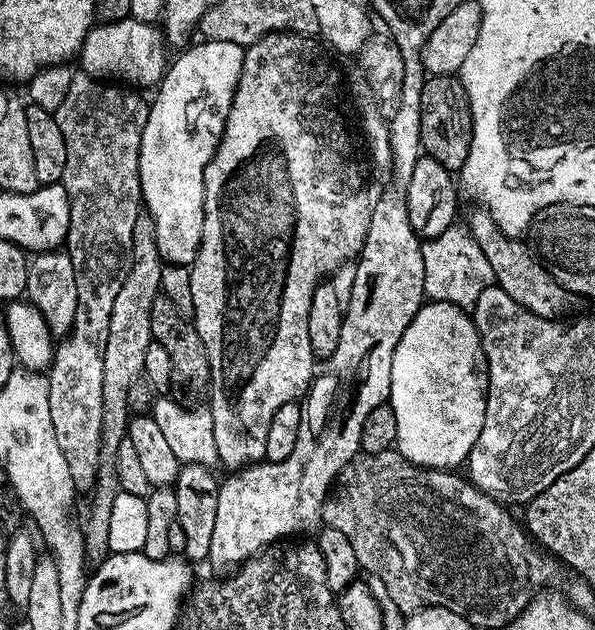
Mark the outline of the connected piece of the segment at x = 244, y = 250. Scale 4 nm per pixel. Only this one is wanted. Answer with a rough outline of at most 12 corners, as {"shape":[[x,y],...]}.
{"shape":[[302,34],[247,47],[191,317],[219,465],[314,377],[374,205]]}

